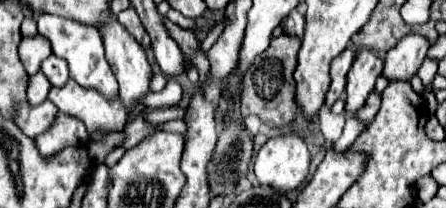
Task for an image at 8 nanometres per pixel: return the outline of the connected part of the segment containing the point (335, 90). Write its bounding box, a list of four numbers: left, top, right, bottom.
[326,48,358,108]

